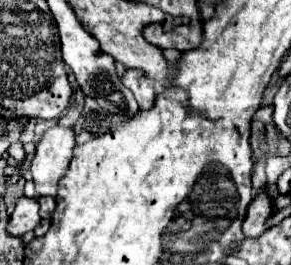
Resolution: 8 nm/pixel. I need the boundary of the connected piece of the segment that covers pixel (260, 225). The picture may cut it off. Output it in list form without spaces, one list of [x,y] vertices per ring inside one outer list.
[[[269,185],[257,189],[257,195],[251,201],[251,205],[247,209],[247,215],[243,219],[245,237],[259,237],[261,233],[265,233],[269,229],[267,221],[275,213],[275,205],[273,205],[273,197],[271,197],[269,189],[271,189]]]

